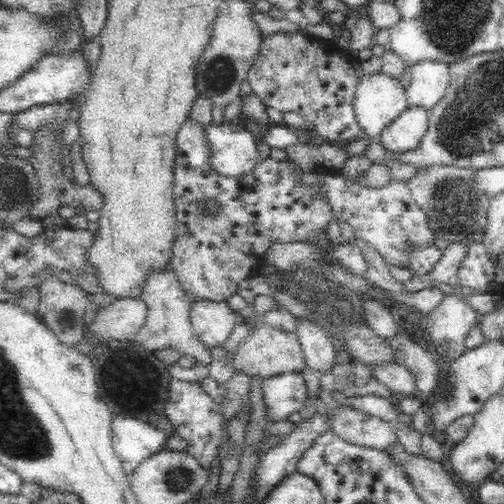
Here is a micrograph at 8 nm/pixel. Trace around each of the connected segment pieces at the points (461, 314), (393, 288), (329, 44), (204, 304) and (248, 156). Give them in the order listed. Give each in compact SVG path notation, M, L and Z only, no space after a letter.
M444 296L442 304L423 318L423 327L436 357L456 361L466 349L466 337L477 324L477 313L463 300Z
M354 237L348 242L354 248L357 248L364 257L366 263L366 272L364 277L374 284L377 288L383 288L385 292L406 292L401 287L401 282L390 275L389 265L380 255L380 251L374 245L366 242L362 237Z
M278 34L275 36L264 36L260 47L260 52L258 53L258 56L254 58L253 65L250 66L247 79L252 87L252 92L255 93L255 95L266 106L275 108L283 113L288 111L300 113L300 116L304 116L305 119L312 122L317 127L318 134L322 136L322 138L330 140L330 142L351 142L358 138L358 134L360 134L361 130L360 126L358 125L358 121L356 121L352 101L357 84L360 82L360 80L362 80L364 74L366 73L360 67L360 60L356 58L355 55L348 53L341 42L337 41L336 39L330 41L321 38L312 38L310 36L307 36L307 38L304 38L304 36L300 36L300 38L288 38L282 34Z
M193 299L190 317L198 341L213 349L228 341L243 316L230 309L227 302Z
M228 122L210 124L205 128L205 132L210 141L210 149L212 149L212 166L226 176L250 174L261 159L256 150L256 140L254 140L252 132L242 124L228 124Z

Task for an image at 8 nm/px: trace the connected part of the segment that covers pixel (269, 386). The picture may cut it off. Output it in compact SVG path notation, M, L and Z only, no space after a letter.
M284 372L263 379L263 418L266 424L274 424L299 412L306 406L308 388L304 377L298 372Z

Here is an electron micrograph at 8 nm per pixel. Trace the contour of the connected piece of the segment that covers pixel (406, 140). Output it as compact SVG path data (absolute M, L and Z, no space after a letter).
M409 106L381 134L379 145L394 154L416 150L429 128L429 115L423 108Z

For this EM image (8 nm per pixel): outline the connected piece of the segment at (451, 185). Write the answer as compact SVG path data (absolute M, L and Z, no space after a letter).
M426 166L407 182L412 198L428 215L434 236L442 235L451 243L469 237L474 231L485 230L486 209L491 197L486 196L473 184L470 168L457 166Z

